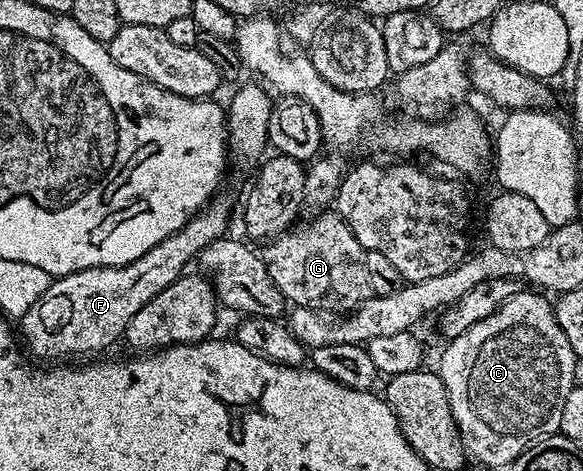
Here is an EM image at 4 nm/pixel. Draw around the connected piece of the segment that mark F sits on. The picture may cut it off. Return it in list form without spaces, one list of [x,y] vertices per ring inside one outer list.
[[[224,193],[216,194],[215,198],[211,200],[207,206],[202,207],[193,218],[183,226],[181,230],[176,235],[170,235],[165,237],[165,241],[161,241],[161,245],[153,245],[153,249],[149,249],[149,253],[145,253],[145,257],[137,257],[137,261],[129,261],[129,265],[121,265],[120,267],[90,267],[84,271],[75,271],[72,275],[64,275],[62,277],[56,278],[52,282],[51,288],[41,298],[39,298],[39,303],[33,305],[33,309],[29,309],[29,313],[25,313],[21,320],[21,326],[23,326],[23,335],[21,331],[21,339],[25,344],[27,342],[26,350],[36,355],[36,360],[39,361],[67,361],[70,355],[91,355],[94,351],[103,351],[106,349],[110,343],[120,342],[123,339],[123,330],[129,325],[129,321],[136,315],[136,313],[144,307],[144,305],[149,305],[149,301],[153,301],[153,297],[157,297],[157,293],[161,293],[161,289],[165,289],[169,285],[173,285],[173,281],[177,281],[179,276],[184,274],[188,270],[187,262],[198,260],[199,254],[209,246],[213,241],[224,238],[228,234],[227,226],[231,223],[231,199]]]

